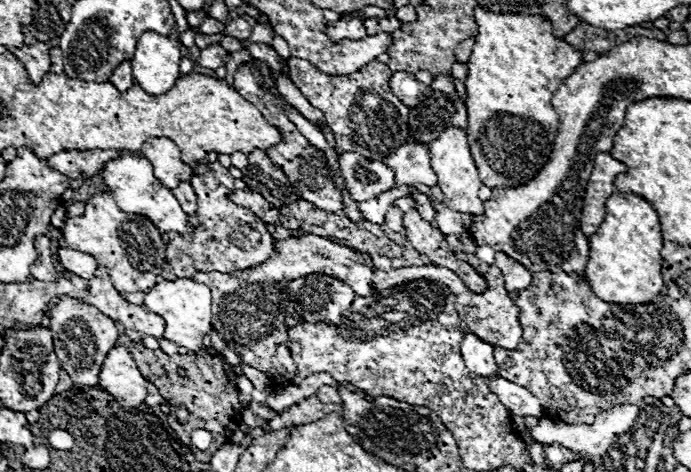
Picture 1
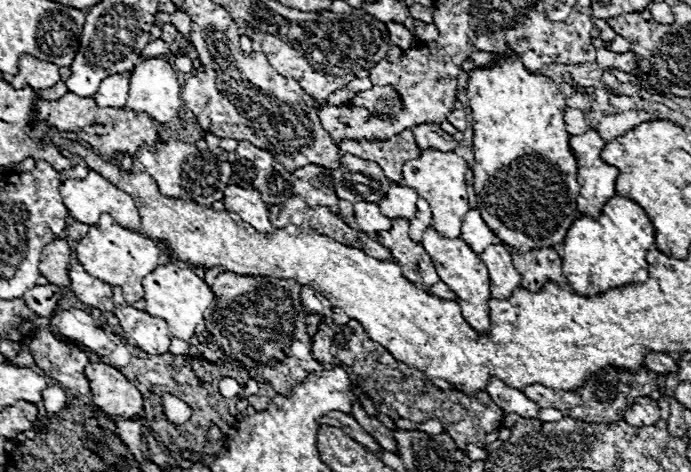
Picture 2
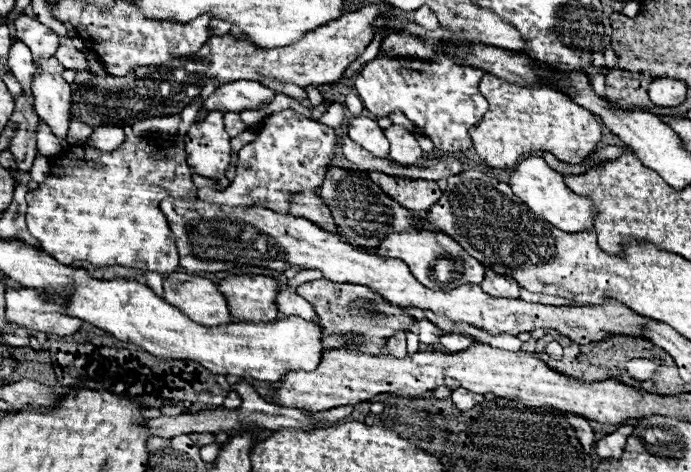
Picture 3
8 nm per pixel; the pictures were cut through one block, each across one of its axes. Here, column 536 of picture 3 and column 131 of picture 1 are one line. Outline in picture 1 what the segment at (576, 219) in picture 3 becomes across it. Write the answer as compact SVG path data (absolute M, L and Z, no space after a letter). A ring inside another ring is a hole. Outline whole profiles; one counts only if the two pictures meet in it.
M122 156L116 160L106 162L102 170L102 186L106 192L114 194L114 200L118 208L126 214L142 214L146 216L162 234L164 232L190 232L186 212L178 204L178 200L172 196L172 192L160 184L160 180L154 176L154 168L146 158L134 158L134 156Z

